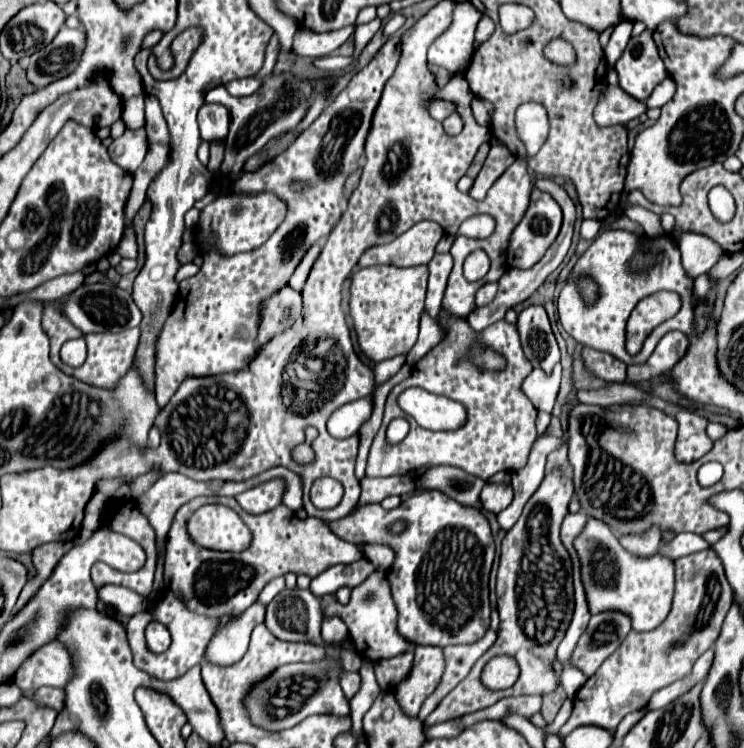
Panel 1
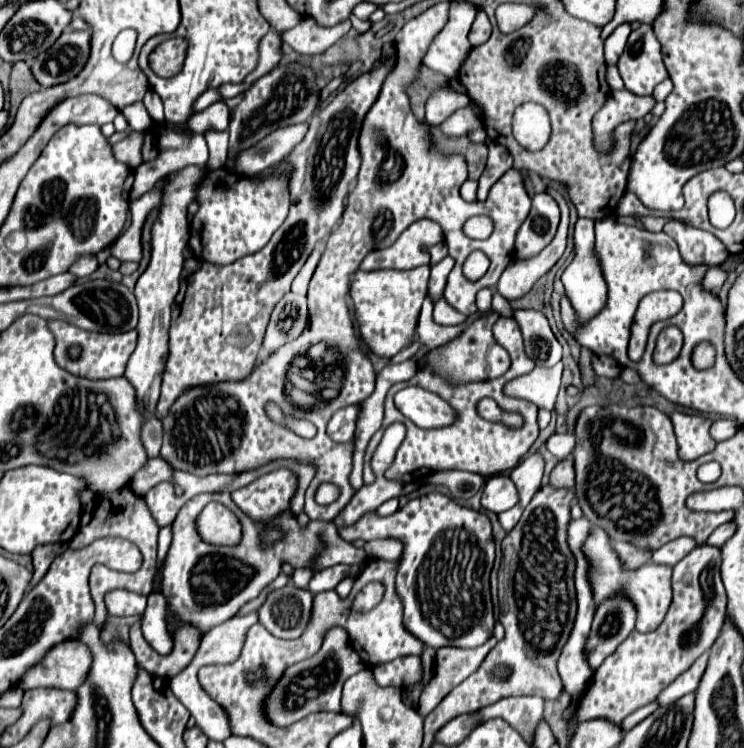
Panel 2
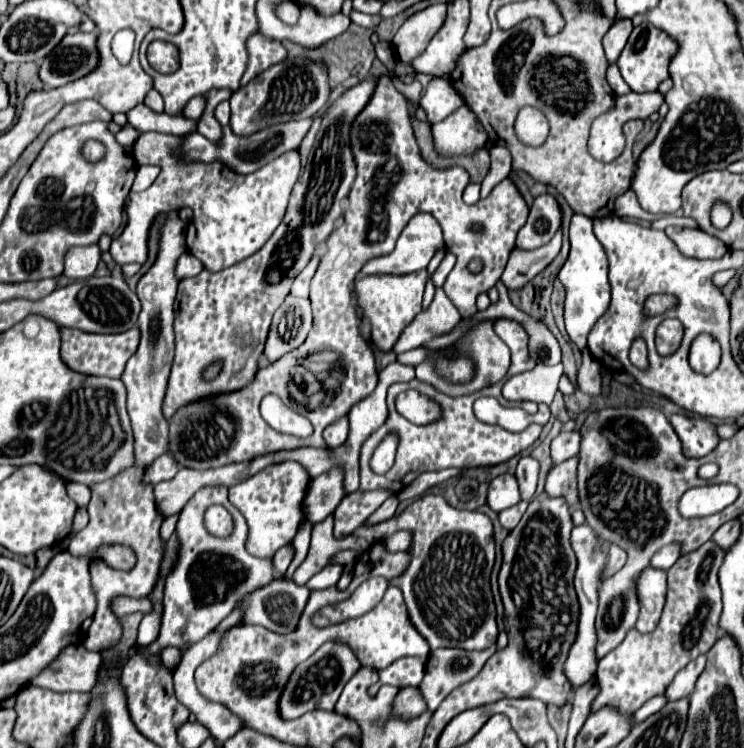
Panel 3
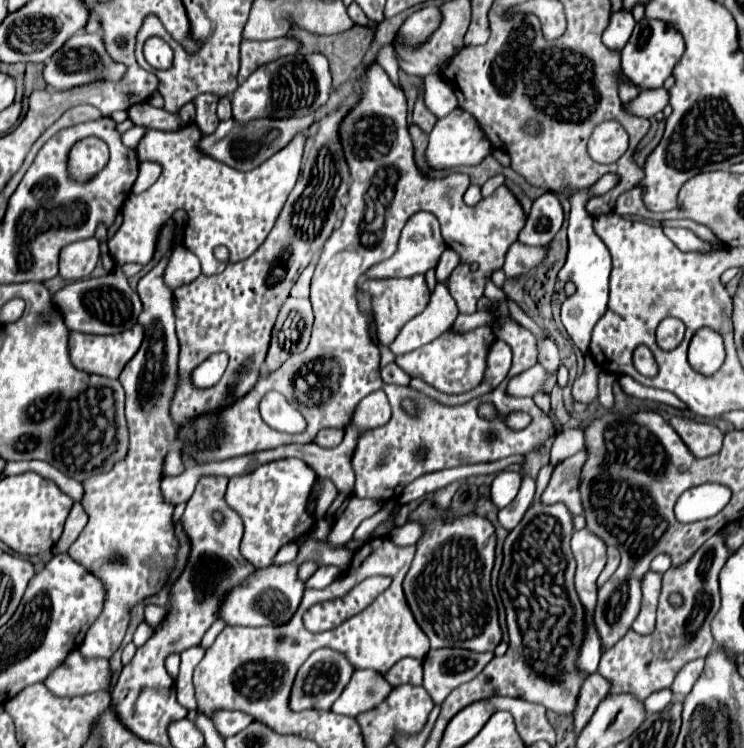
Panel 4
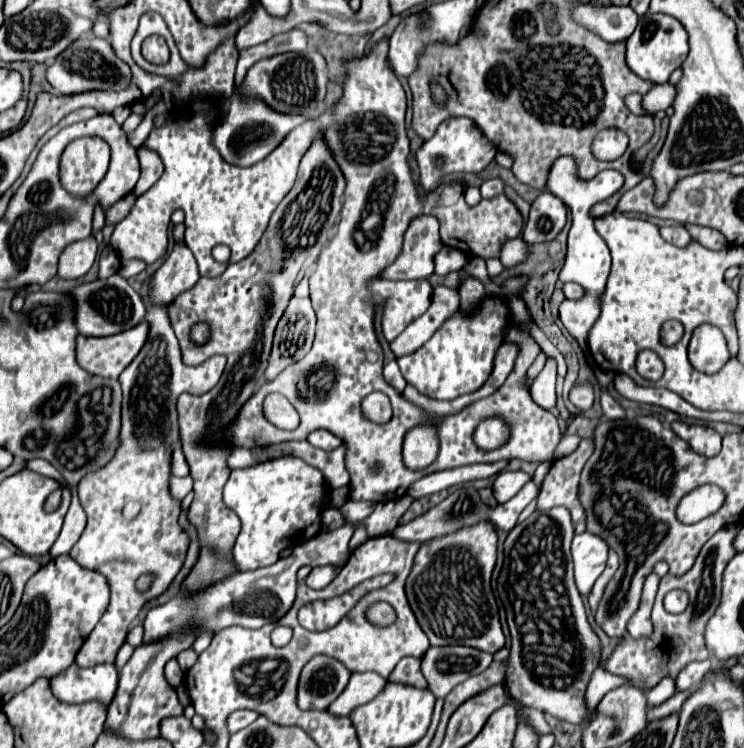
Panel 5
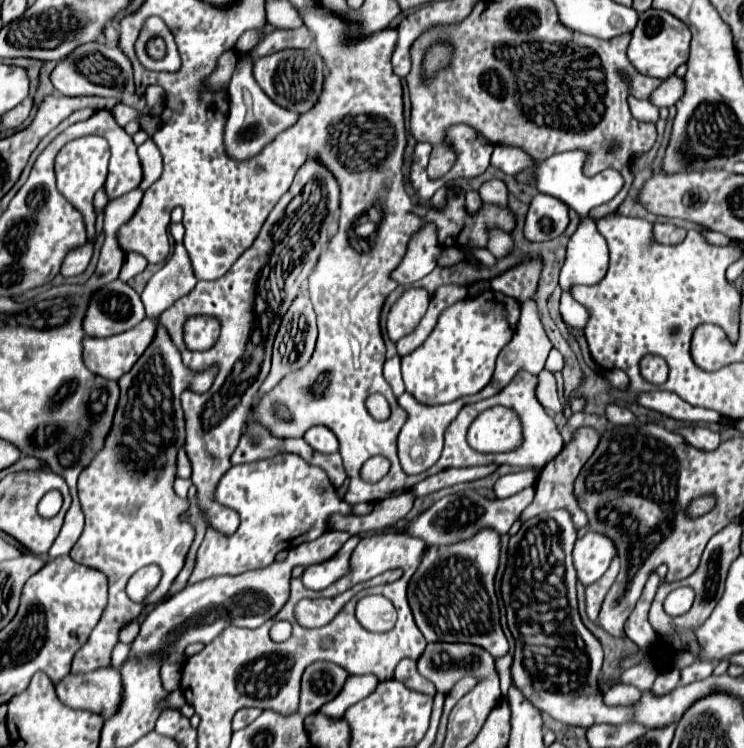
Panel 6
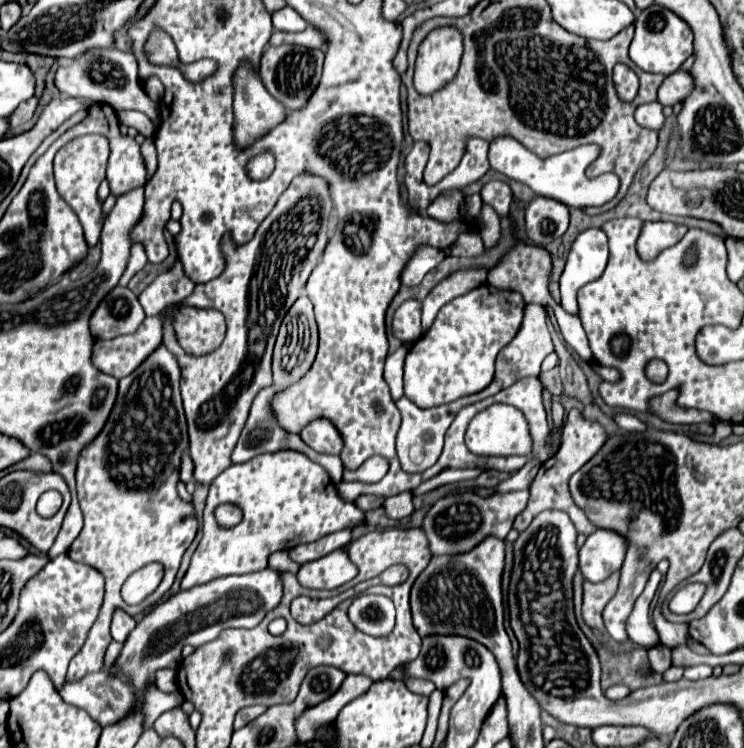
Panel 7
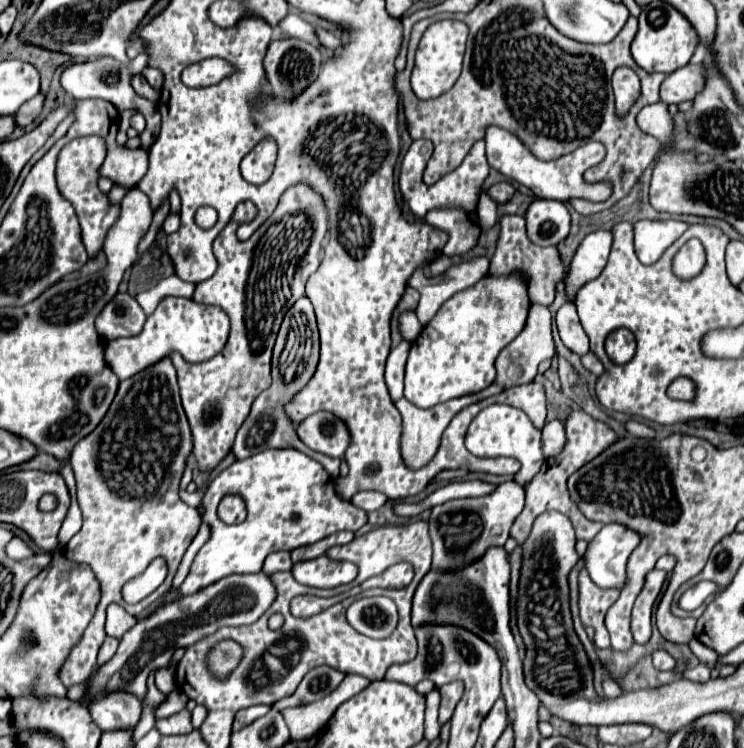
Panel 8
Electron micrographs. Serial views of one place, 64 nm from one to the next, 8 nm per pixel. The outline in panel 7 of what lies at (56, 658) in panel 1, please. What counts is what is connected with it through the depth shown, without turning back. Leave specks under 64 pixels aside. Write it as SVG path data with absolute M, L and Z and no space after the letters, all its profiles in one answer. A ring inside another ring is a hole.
M98 670L98 672L86 674L80 680L64 682L64 686L60 688L60 696L66 704L72 704L76 708L86 710L100 726L106 726L106 724L120 720L122 716L126 716L132 710L132 704L136 704L134 690L128 688L128 684L122 678L118 678L116 674L112 674L108 670Z

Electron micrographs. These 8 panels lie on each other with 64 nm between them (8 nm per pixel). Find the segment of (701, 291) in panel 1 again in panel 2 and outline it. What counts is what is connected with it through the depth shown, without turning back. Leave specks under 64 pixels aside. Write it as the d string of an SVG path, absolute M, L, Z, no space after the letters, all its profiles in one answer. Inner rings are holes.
M716 266L716 268L710 268L710 270L704 274L704 280L702 280L702 288L704 288L706 292L714 292L714 290L718 292L718 290L720 290L720 286L724 284L726 276L728 276L728 272L720 270L718 266Z

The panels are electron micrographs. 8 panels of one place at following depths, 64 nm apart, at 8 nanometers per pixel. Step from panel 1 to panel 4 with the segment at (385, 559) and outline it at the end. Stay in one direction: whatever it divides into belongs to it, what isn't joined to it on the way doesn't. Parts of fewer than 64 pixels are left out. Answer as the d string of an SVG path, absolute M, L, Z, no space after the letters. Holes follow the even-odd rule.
M407 522L403 526L396 526L390 533L390 539L398 546L415 545L420 539L422 526L417 522Z

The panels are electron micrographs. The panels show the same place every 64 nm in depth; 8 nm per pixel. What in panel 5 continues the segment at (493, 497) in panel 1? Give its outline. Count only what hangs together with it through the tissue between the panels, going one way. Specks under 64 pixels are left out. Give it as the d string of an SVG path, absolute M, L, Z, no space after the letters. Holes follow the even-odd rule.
M500 472L492 484L492 492L494 492L494 498L498 504L504 504L508 498L516 496L516 492L530 480L528 474L524 472Z

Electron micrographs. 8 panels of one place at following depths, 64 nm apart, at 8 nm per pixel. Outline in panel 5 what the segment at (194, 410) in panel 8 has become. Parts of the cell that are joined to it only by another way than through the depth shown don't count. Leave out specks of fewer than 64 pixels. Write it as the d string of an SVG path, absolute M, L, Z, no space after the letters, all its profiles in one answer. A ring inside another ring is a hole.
M318 136L300 162L300 172L290 194L280 202L270 218L268 230L250 256L236 264L228 264L226 272L216 278L200 278L194 288L178 294L170 304L172 328L180 340L182 360L188 366L202 364L214 354L228 356L226 370L220 382L208 394L180 394L178 396L178 424L184 444L184 456L194 478L194 500L188 508L188 520L198 532L200 554L182 582L182 590L200 592L238 572L238 564L232 558L232 546L240 534L240 518L222 502L222 488L230 476L226 458L232 452L224 446L202 446L206 436L216 434L224 422L232 420L240 410L240 404L264 384L264 370L272 348L272 336L276 324L294 294L304 264L312 264L320 250L328 242L328 224L332 220L332 208L336 218L342 208L342 194L346 188L344 174L332 156L324 136ZM206 322L210 338L204 344L196 344L190 338L194 324Z

